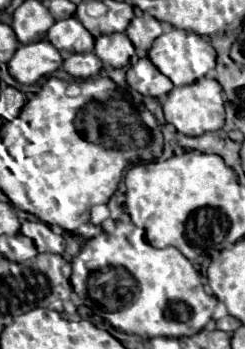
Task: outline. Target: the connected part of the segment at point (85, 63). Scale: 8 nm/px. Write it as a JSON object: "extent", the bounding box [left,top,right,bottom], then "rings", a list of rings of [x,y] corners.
{"extent":[65,53,101,79],"rings":[[[71,53],[65,63],[65,71],[77,79],[87,79],[95,77],[101,71],[101,61],[97,59],[95,53]]]}

